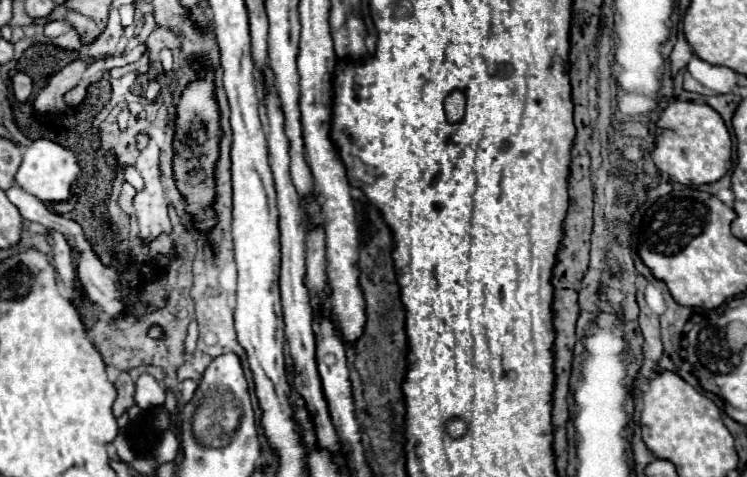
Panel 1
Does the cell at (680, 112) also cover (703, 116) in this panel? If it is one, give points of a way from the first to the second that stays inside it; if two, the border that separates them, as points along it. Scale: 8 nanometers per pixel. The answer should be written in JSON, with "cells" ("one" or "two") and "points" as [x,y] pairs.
{"cells":"one","points":[[692,114]]}

